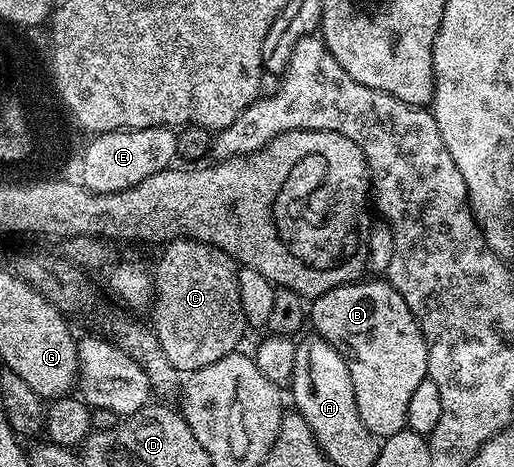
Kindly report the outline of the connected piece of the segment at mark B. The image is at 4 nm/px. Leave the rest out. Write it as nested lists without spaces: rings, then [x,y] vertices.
[[[354,280],[312,299],[312,329],[343,356],[355,388],[359,420],[379,440],[406,429],[407,403],[427,377],[427,344],[407,300],[387,280]]]

